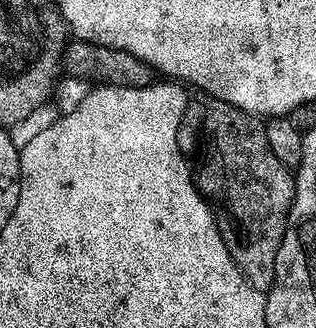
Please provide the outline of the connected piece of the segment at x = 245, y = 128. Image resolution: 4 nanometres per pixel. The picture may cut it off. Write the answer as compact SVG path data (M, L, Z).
M217 98L207 104L202 110L202 130L205 135L208 133L212 151L194 181L216 215L216 226L226 244L226 252L230 252L234 264L255 290L267 292L274 284L278 248L288 227L296 180L293 171L270 152L261 119Z

